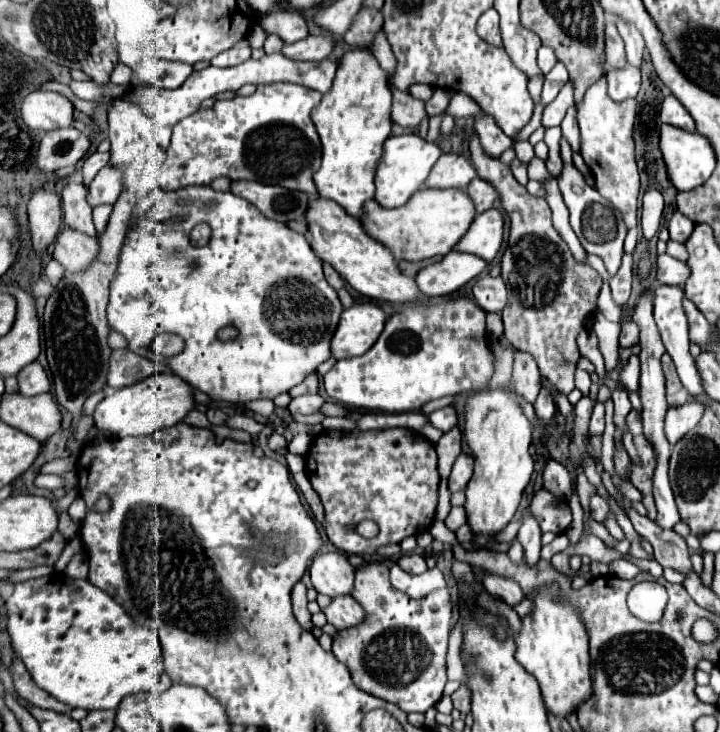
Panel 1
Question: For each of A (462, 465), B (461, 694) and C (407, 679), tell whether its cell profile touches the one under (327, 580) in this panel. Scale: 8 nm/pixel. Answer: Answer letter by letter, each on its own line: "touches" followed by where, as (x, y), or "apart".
A: apart
B: apart
C: touches (353, 581)

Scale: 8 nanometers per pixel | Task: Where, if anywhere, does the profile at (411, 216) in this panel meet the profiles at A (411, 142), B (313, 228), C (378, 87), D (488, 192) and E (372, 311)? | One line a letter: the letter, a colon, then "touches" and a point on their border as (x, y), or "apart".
A: touches (397, 206)
B: touches (377, 240)
C: touches (363, 207)
D: touches (471, 201)
E: apart

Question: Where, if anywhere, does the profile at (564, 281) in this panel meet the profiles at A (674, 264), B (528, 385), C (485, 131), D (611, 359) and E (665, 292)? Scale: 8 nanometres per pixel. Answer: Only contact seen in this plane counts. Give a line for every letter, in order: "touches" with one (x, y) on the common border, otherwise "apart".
A: apart
B: touches (532, 358)
C: touches (483, 148)
D: touches (593, 317)
E: apart

